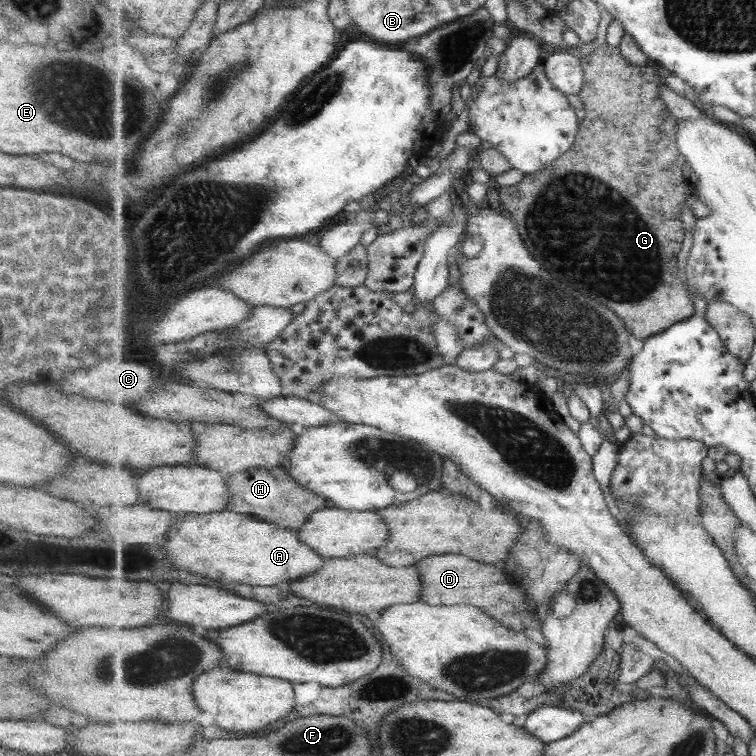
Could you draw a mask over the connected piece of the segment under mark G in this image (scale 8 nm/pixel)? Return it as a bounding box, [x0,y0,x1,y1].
[498,43,696,340]

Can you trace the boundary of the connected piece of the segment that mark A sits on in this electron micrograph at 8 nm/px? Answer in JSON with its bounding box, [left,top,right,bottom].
[165,509,325,586]

